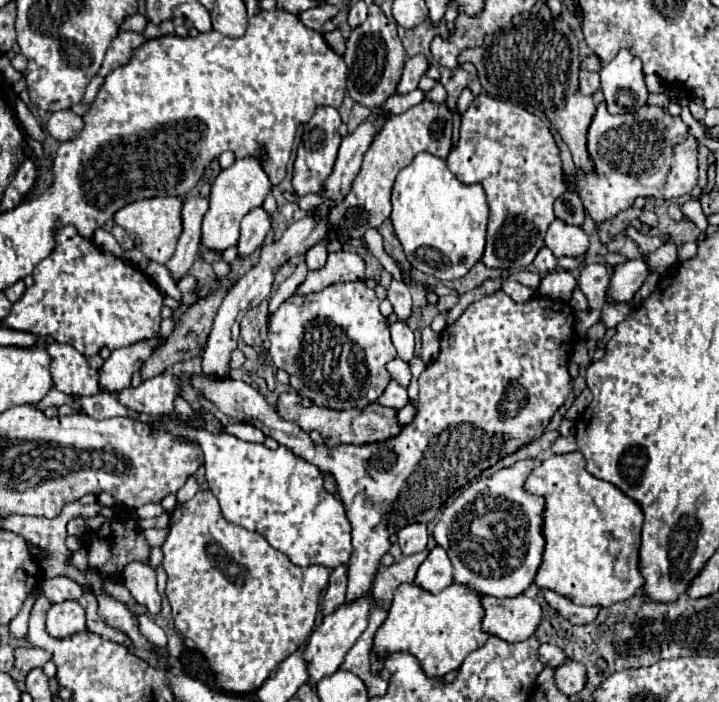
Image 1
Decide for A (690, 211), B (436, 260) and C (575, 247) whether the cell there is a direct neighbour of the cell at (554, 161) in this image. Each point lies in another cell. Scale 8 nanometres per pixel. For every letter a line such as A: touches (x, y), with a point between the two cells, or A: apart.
A: apart
B: touches (485, 198)
C: touches (546, 231)

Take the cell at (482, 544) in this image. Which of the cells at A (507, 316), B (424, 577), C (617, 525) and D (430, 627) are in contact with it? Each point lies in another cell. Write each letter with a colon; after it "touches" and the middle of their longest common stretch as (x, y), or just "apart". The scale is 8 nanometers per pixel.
A: touches (470, 480)
B: touches (448, 559)
C: touches (542, 516)
D: touches (469, 586)

